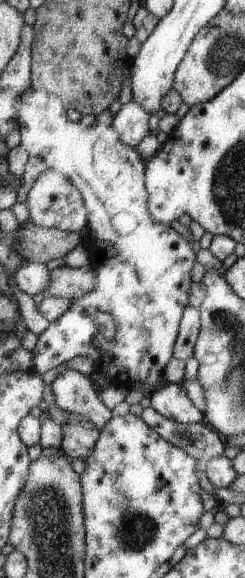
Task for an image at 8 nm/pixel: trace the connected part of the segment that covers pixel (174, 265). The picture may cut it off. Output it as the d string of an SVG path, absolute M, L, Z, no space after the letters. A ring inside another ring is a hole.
M30 87L30 90L26 90L26 94L22 94L18 98L18 104L16 104L16 112L18 112L18 130L21 134L21 145L24 146L24 150L28 152L31 156L38 156L42 158L46 163L47 168L54 168L58 172L66 175L66 178L70 178L70 182L74 183L74 186L81 191L82 198L85 200L86 210L88 211L88 228L89 228L89 238L84 240L84 245L87 247L88 252L90 252L90 265L92 266L94 272L96 272L96 286L92 292L88 292L86 296L79 298L78 300L72 301L72 306L70 310L62 314L57 321L51 322L50 326L46 328L40 336L37 336L37 343L32 351L33 354L33 372L39 375L52 370L57 366L64 364L64 362L70 361L72 358L77 356L87 356L92 360L96 368L95 373L105 374L106 378L115 384L129 388L133 384L138 384L140 382L141 391L145 393L151 393L153 389L157 389L164 382L164 368L168 366L168 362L174 357L173 350L174 345L179 333L179 324L184 314L184 310L190 305L190 286L192 284L192 279L190 279L190 270L194 266L195 256L194 250L192 249L192 243L186 241L186 238L182 237L176 230L174 230L170 225L160 224L152 220L150 216L150 211L148 210L148 193L145 187L145 162L142 160L142 156L138 154L136 148L128 146L122 142L118 132L114 130L111 125L106 126L106 124L100 124L97 121L91 126L85 126L80 121L72 122L68 120L66 116L67 108L64 107L62 99L57 98L42 89L34 90ZM96 312L105 312L110 314L116 324L118 324L118 332L112 340L106 340L106 337L100 333L94 322L94 314Z

